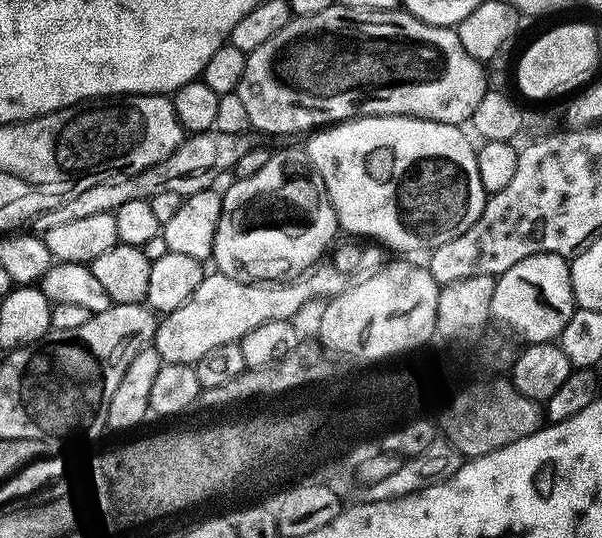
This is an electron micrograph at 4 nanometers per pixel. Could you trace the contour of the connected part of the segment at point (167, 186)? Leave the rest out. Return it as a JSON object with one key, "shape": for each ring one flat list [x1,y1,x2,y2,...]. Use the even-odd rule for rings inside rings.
{"shape":[[216,130,191,134,183,138,182,144,164,161,135,175,123,175,117,181,104,181,101,185,92,185,92,189,84,189,80,197,72,197,72,201,44,212,33,220,33,230,45,233,52,229,52,225,60,225,64,221,80,221,84,217,92,217,95,213,112,213,127,201,149,200,158,193,176,193,185,197,213,188,214,179,220,178,225,171,226,174,233,172,236,161,240,161,240,157,244,157,244,153,252,149,250,138,249,134,220,133]]}

